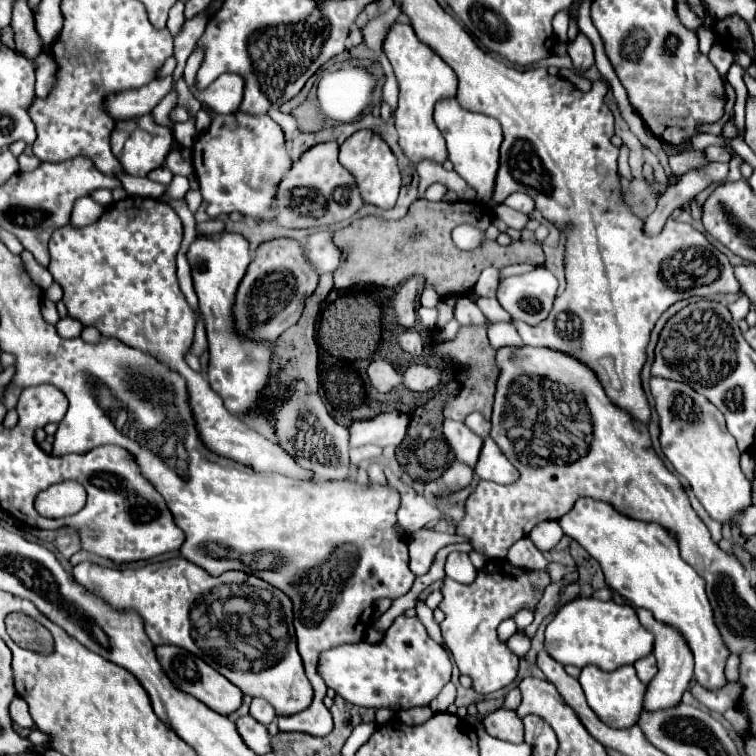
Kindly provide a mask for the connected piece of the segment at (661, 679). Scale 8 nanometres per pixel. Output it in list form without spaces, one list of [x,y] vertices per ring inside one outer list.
[[[637,609],[637,615],[639,615],[641,625],[649,633],[655,635],[653,655],[657,659],[657,669],[659,669],[659,673],[647,685],[643,711],[661,711],[661,709],[677,707],[681,703],[681,697],[683,697],[685,689],[689,687],[691,677],[693,677],[693,653],[689,651],[685,639],[681,639],[681,633],[677,633],[677,629],[665,627],[663,623],[657,623],[657,619],[653,619],[653,615],[649,615],[649,611],[645,611],[645,609]]]

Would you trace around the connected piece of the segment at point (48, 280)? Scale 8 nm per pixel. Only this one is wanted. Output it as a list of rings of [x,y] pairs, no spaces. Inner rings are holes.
[[[23,251],[23,253],[21,253],[21,259],[23,259],[23,263],[25,263],[25,269],[27,269],[29,277],[31,277],[41,289],[47,289],[47,287],[53,283],[53,277],[49,275],[49,271],[47,271],[45,267],[41,267],[29,251]]]

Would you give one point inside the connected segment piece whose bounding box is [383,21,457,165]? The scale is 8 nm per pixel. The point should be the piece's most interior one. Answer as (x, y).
(424, 78)

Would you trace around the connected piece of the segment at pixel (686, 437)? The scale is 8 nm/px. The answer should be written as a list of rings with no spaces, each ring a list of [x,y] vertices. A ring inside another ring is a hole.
[[[651,379],[651,395],[659,413],[661,449],[679,475],[683,475],[695,497],[701,501],[711,519],[725,525],[735,523],[737,515],[751,505],[751,483],[739,467],[735,437],[729,435],[721,411],[687,383]],[[733,439],[733,441],[731,441]]]

